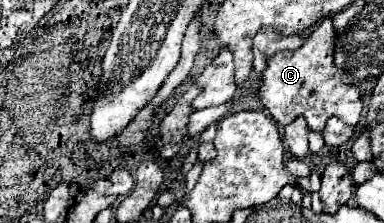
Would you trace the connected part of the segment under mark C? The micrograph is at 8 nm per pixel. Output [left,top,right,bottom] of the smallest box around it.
[257,19,363,133]

